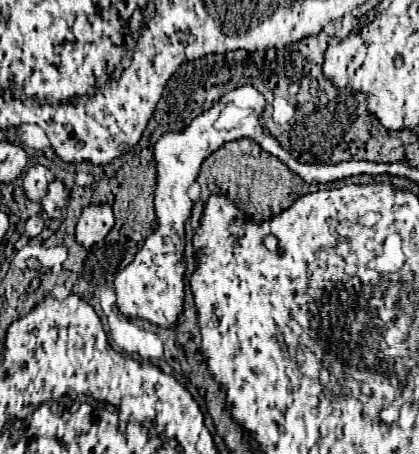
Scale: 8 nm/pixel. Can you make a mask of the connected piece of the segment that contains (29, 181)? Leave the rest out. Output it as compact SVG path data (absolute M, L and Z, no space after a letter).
M41 163L33 165L27 169L25 173L25 179L23 179L23 189L25 189L25 195L31 199L31 201L41 201L43 195L47 193L47 183L49 183L49 171L47 167L43 167Z

